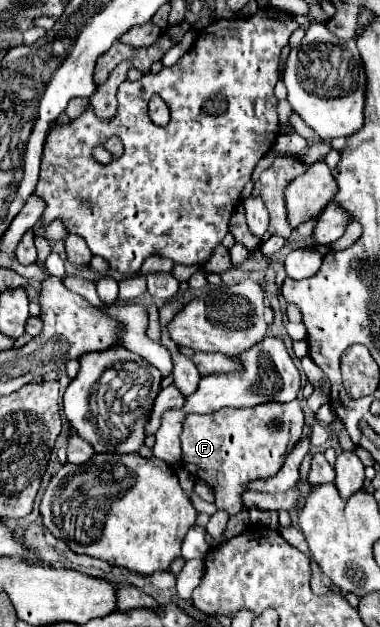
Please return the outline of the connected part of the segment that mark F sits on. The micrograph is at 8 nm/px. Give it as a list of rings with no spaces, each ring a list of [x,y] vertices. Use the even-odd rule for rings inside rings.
[[[298,399],[292,403],[266,403],[250,409],[226,407],[210,415],[186,415],[180,435],[182,463],[188,473],[214,489],[214,505],[234,517],[242,509],[246,485],[276,475],[288,457],[288,435],[292,451],[302,439],[302,431],[304,413]]]

